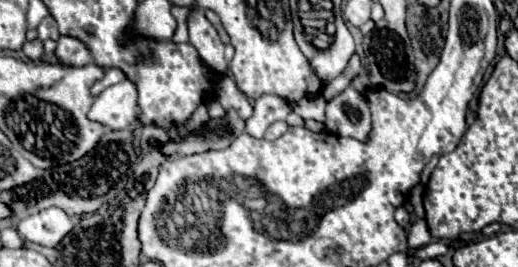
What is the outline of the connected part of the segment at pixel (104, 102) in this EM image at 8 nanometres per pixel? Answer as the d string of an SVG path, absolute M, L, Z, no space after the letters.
M125 78L119 84L105 88L89 110L89 118L101 122L113 130L131 128L139 116L137 106L137 86Z

